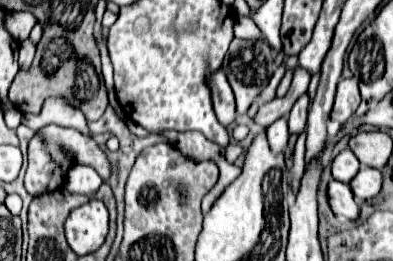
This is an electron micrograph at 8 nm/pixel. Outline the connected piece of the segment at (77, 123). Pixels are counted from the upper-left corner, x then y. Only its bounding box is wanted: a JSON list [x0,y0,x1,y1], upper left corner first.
[22,96,90,134]

